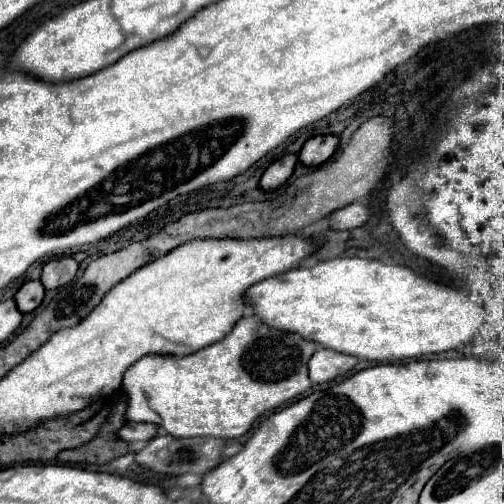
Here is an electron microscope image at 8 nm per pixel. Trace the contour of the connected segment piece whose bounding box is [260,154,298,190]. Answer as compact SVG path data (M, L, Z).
M288 154L288 156L282 156L276 162L272 162L266 168L266 172L262 174L262 178L260 178L260 188L262 190L276 190L276 188L280 188L290 178L290 174L292 174L292 170L296 166L296 160L298 160L298 156Z

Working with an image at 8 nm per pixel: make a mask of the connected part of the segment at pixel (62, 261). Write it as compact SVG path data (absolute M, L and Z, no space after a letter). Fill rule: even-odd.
M58 258L58 260L52 260L42 270L42 284L44 284L46 290L64 286L70 280L74 280L76 272L78 272L78 262L74 258Z

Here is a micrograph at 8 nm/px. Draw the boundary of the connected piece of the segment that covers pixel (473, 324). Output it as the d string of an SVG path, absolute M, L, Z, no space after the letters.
M332 258L318 262L312 268L294 268L254 284L244 298L250 302L250 314L258 316L270 328L300 334L304 340L310 340L320 348L376 362L398 362L458 348L470 342L486 320L484 306L476 296L416 276L406 266L364 258Z

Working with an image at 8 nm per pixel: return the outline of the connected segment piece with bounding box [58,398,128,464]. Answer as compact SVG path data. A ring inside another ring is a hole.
M120 398L112 406L110 416L102 424L100 432L90 442L86 442L84 446L80 446L76 450L62 450L58 454L58 460L64 464L106 464L112 458L126 454L128 444L116 436L118 428L124 422L124 418L122 418L124 412L126 412L126 398ZM110 448L112 448L112 452L110 452Z

